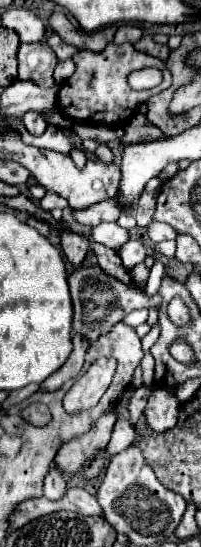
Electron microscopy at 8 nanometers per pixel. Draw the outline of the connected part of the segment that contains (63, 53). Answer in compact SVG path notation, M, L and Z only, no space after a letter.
M55 33L47 39L47 45L55 51L55 55L57 55L59 59L69 59L69 57L77 51L75 47L71 47L71 45L63 43L63 39L59 39L59 35L55 35Z

